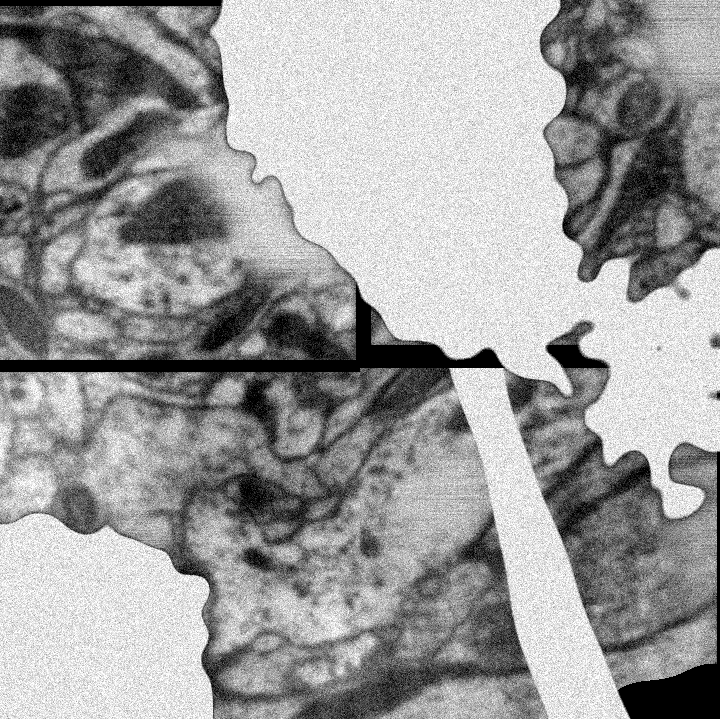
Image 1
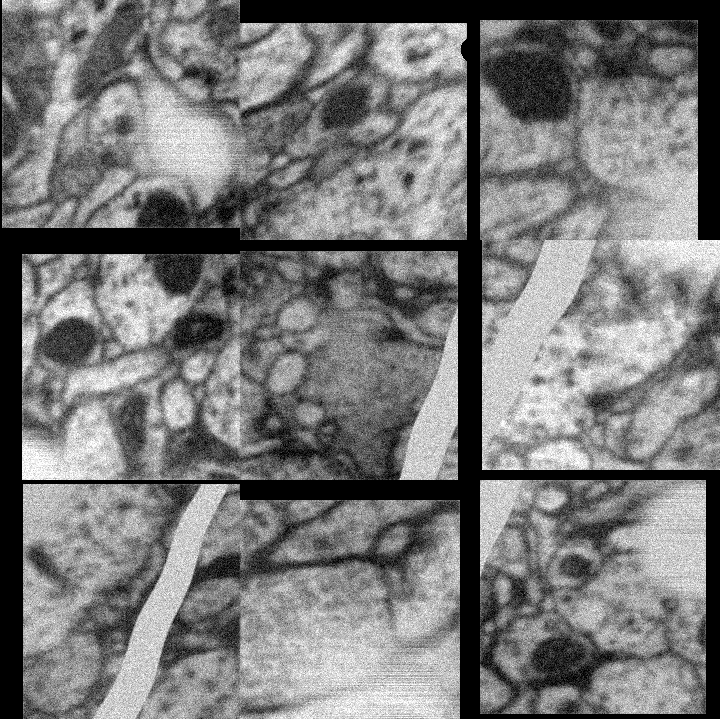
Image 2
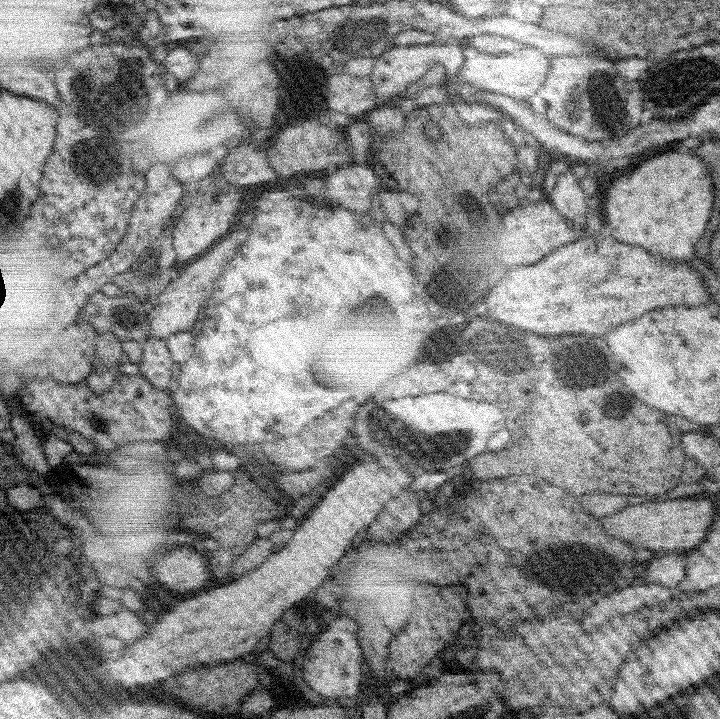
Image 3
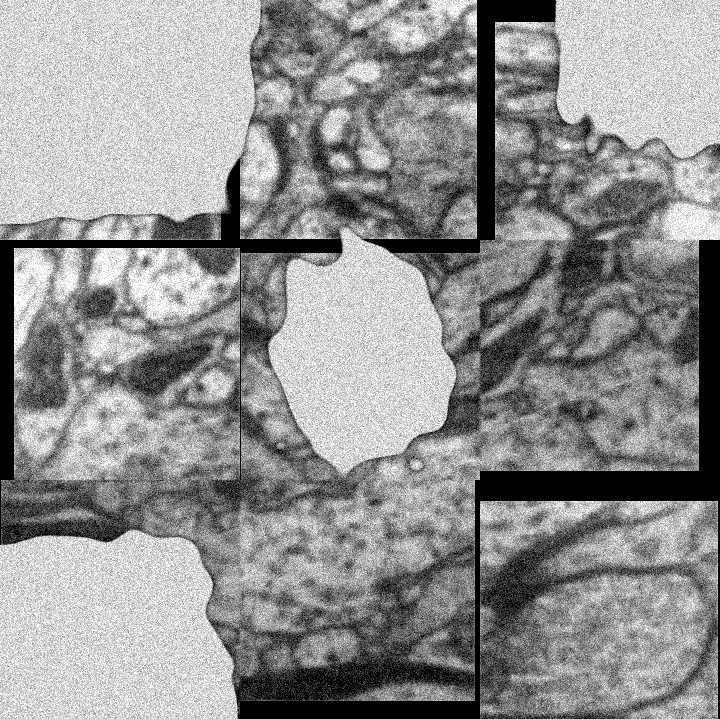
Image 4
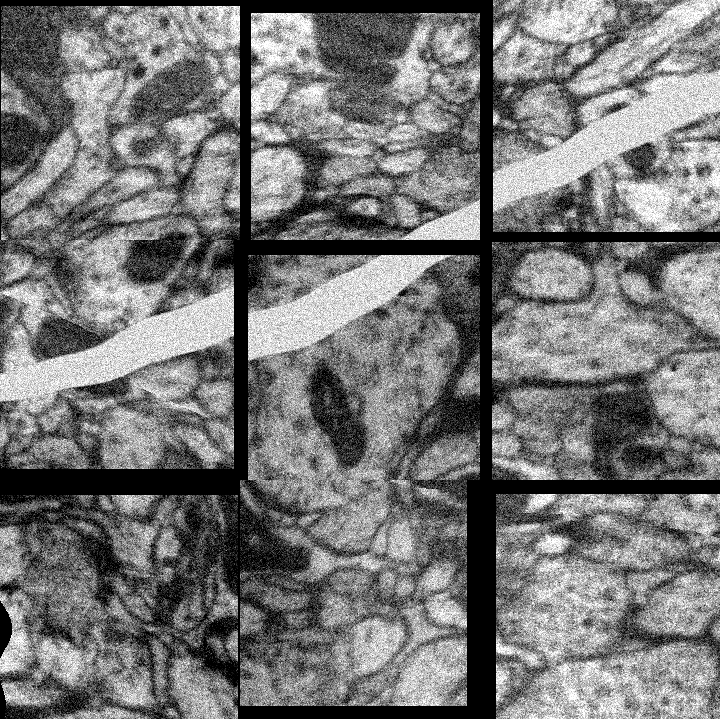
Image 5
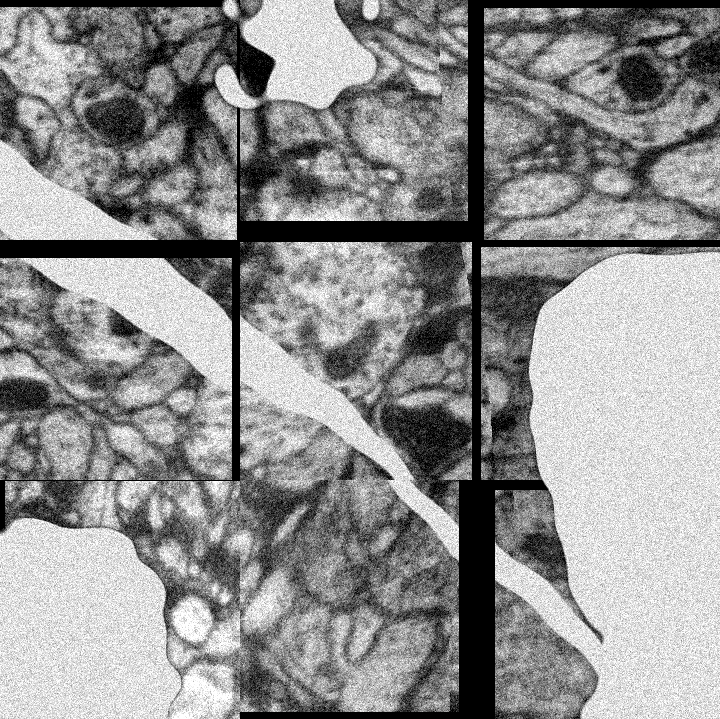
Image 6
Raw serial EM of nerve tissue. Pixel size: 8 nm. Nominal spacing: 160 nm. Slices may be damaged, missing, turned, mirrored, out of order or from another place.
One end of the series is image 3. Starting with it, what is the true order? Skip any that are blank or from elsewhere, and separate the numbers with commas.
3, 6, 5, 2, 4, 1

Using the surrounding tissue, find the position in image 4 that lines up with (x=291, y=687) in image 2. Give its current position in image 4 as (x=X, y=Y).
(x=595, y=709)

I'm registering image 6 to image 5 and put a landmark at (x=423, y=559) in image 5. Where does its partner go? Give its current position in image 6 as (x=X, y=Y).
(x=370, y=516)

